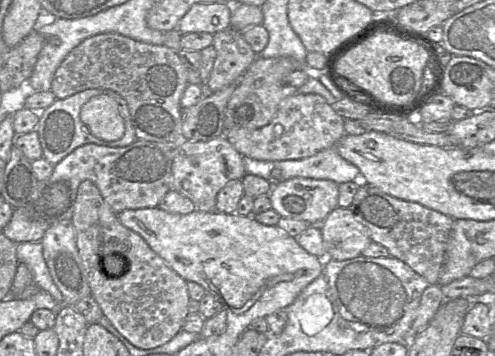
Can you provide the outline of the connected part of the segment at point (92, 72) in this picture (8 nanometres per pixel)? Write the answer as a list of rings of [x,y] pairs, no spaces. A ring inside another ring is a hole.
[[[113,32],[102,33],[85,39],[71,50],[55,71],[50,91],[56,99],[64,99],[86,89],[113,90],[127,103],[137,139],[176,144],[182,140],[180,100],[188,85],[188,73],[178,51],[164,44],[145,43]]]

